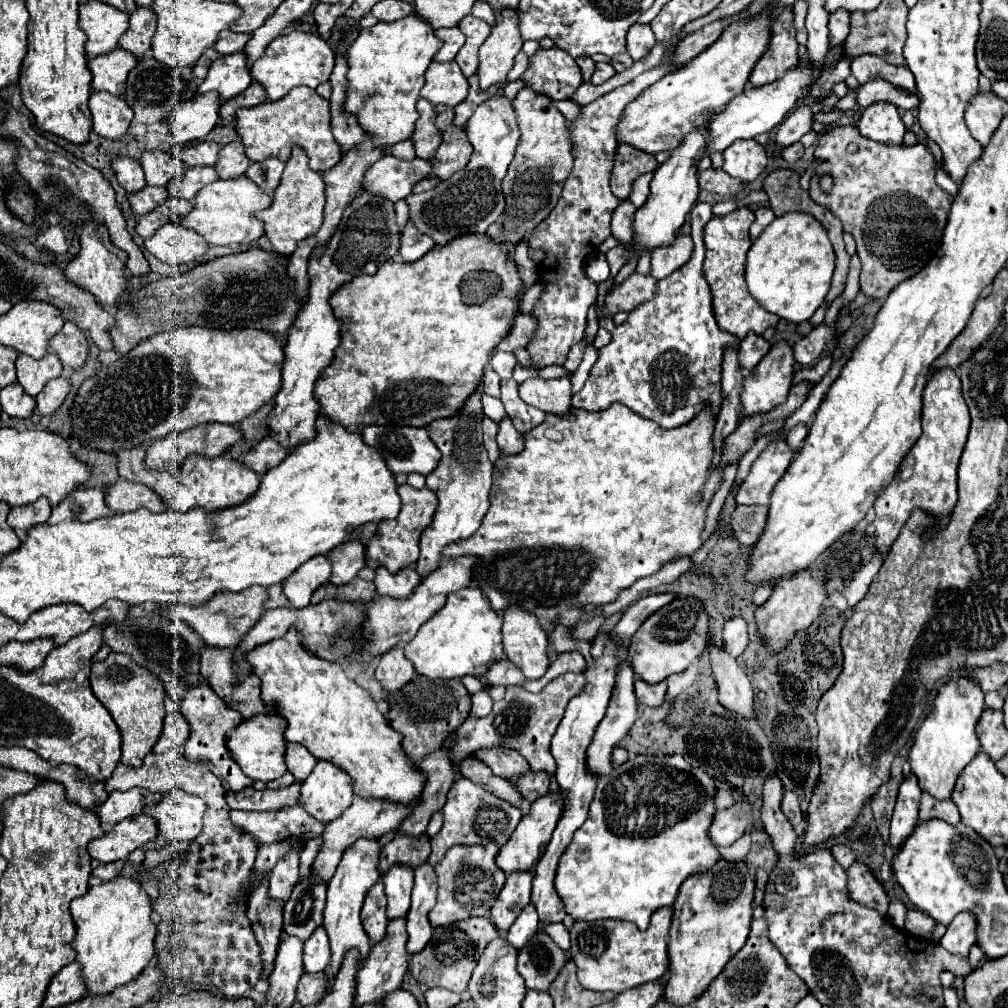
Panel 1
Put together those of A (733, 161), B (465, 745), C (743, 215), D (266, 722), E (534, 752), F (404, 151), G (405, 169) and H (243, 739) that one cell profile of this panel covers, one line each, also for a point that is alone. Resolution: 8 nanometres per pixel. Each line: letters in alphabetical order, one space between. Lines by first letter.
A
B E
C
D H
F
G

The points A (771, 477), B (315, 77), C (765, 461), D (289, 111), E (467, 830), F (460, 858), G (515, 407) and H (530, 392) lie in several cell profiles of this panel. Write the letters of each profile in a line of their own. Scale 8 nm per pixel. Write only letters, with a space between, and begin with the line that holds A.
A C
B
D
E
F
G
H

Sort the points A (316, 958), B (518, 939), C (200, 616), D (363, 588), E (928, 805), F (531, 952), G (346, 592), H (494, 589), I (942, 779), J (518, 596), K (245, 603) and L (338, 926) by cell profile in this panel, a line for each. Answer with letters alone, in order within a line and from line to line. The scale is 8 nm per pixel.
A
B
C K
D G
E
F
H J
I
L

